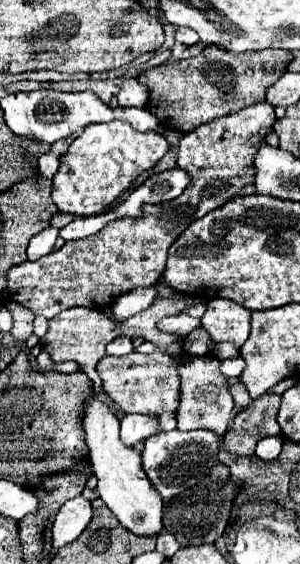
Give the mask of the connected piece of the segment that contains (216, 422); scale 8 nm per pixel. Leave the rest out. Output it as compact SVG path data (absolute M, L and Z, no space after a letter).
M214 354L206 356L188 356L178 364L180 374L180 404L178 404L178 430L196 430L206 428L224 436L230 420L234 402L228 392L228 378L220 372L220 360Z

